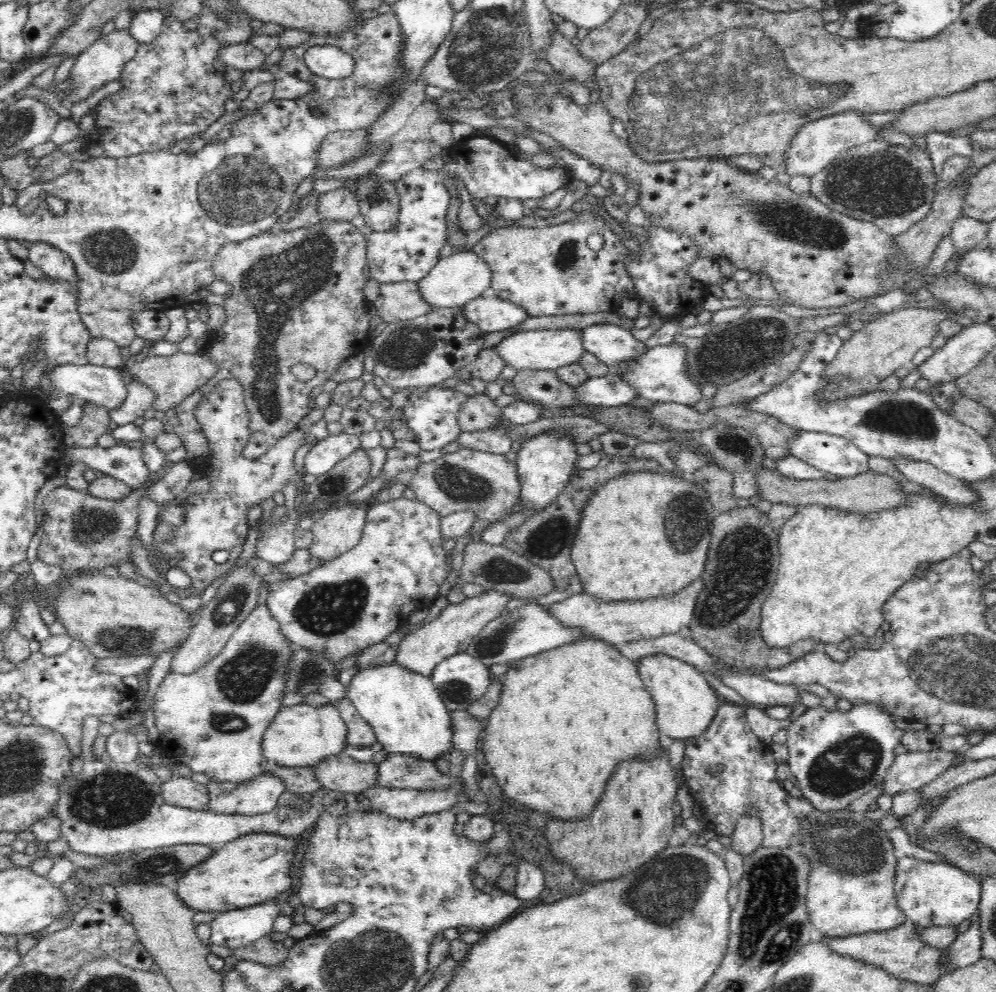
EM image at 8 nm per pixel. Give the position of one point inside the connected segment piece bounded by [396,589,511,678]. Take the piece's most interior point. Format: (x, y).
(453, 631)

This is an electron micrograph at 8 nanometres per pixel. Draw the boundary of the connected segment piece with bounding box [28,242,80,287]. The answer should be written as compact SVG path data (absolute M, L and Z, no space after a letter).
M31 242L29 260L40 268L44 276L52 280L64 280L70 284L78 282L73 260L60 249L48 243Z

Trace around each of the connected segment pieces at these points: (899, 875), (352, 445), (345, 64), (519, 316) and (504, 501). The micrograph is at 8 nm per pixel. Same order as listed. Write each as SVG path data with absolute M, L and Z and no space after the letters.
M914 857L897 860L895 898L906 921L919 929L932 926L957 926L968 920L980 906L979 879L948 862L929 862Z
M346 432L339 435L328 434L324 439L317 441L306 454L305 472L320 476L360 447L358 435Z
M318 45L305 52L307 67L327 79L344 79L353 71L350 55L336 45Z
M493 293L472 299L460 309L469 324L473 323L485 334L512 330L530 317L521 306L509 300L502 300Z
M462 448L440 458L417 466L412 480L407 484L420 502L427 504L440 516L452 512L470 511L477 514L477 520L504 522L510 512L520 503L520 479L516 461L500 453L484 452Z

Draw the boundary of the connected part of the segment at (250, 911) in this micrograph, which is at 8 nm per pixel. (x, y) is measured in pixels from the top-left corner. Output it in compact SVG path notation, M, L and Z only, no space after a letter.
M278 902L247 906L219 913L211 923L211 944L230 949L252 945L273 931L273 921L282 914Z

